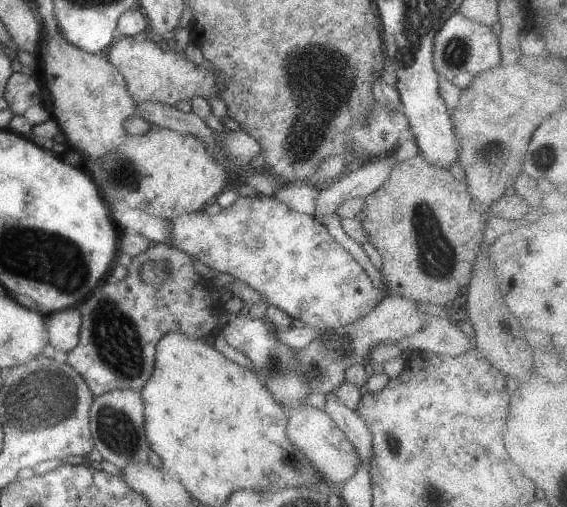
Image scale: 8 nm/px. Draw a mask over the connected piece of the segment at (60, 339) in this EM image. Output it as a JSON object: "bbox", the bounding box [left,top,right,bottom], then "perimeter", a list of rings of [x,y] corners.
{"bbox":[46,306,81,352],"perimeter":[[[77,306],[68,307],[48,314],[46,332],[48,342],[56,350],[67,352],[78,342],[81,314]]]}

